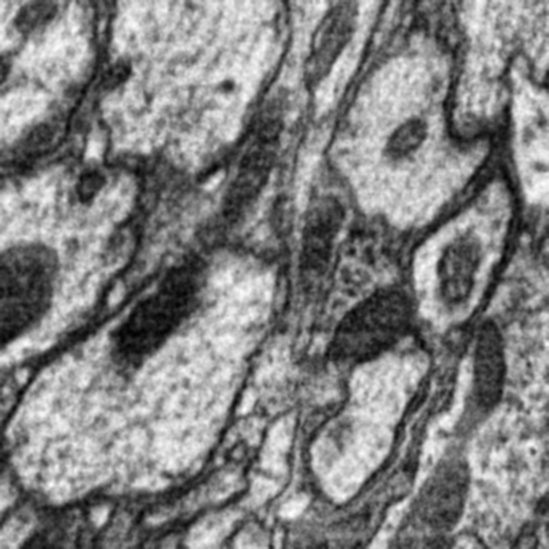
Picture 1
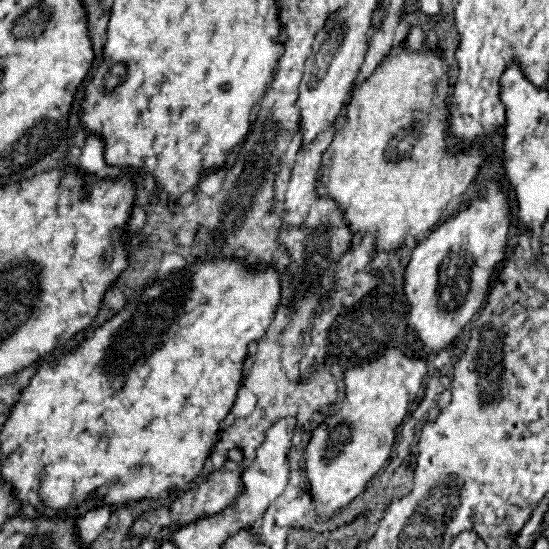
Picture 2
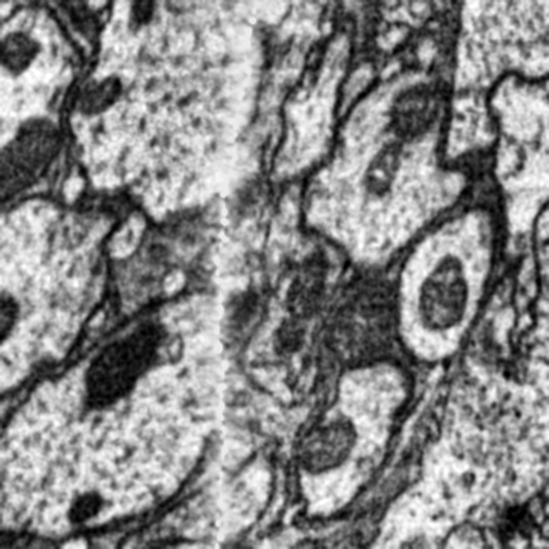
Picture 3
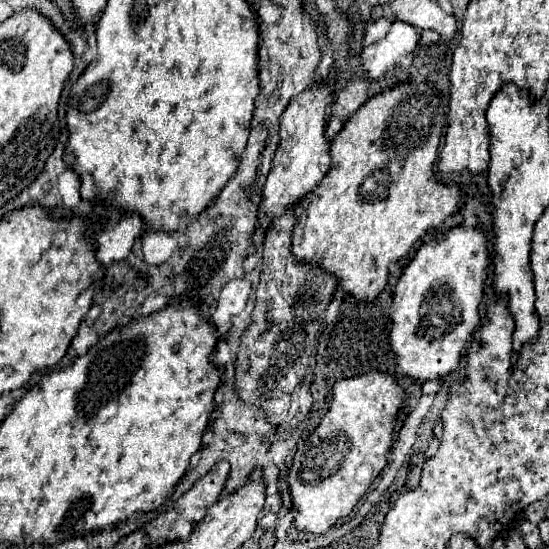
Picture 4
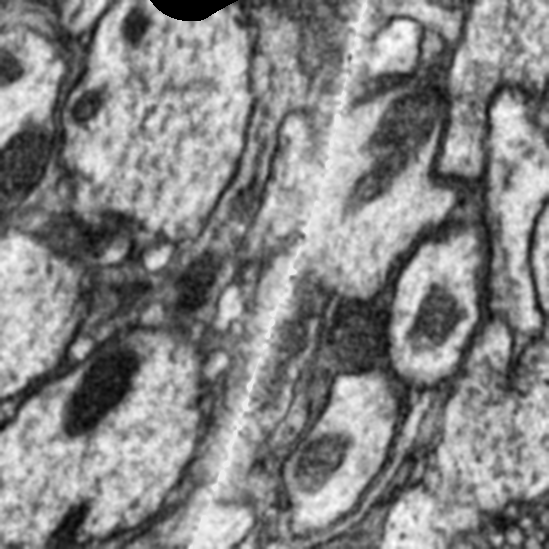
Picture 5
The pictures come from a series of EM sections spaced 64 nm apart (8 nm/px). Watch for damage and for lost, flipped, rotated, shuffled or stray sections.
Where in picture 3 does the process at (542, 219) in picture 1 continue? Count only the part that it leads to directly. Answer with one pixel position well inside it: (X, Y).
(530, 160)

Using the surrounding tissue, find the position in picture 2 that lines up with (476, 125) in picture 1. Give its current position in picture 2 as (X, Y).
(476, 125)

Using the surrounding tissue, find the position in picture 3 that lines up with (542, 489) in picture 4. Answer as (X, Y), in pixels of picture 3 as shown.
(543, 483)

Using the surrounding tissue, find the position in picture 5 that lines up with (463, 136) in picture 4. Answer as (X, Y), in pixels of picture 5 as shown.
(465, 130)

